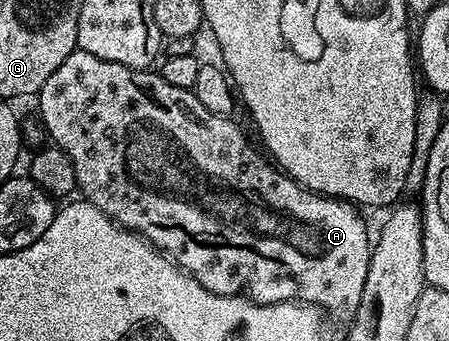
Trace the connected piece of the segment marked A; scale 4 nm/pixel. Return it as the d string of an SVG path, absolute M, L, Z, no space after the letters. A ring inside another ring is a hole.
M78 49L69 54L67 61L63 61L63 65L59 65L59 69L51 73L51 77L47 77L35 102L41 106L39 122L44 134L48 138L50 135L53 138L50 140L59 149L63 149L63 153L71 157L71 165L75 165L77 191L85 194L82 195L84 202L95 205L107 218L126 231L141 235L151 246L172 259L185 274L203 285L203 289L207 289L212 295L244 295L253 303L312 303L314 307L321 308L322 312L329 314L330 311L337 319L352 320L363 297L363 281L367 281L371 254L371 231L369 235L360 213L357 212L360 210L346 200L319 195L296 183L290 175L274 166L260 150L257 152L249 144L248 137L232 123L232 118L211 113L211 109L203 109L190 88L171 85L156 70L136 71L118 63L103 61Z

